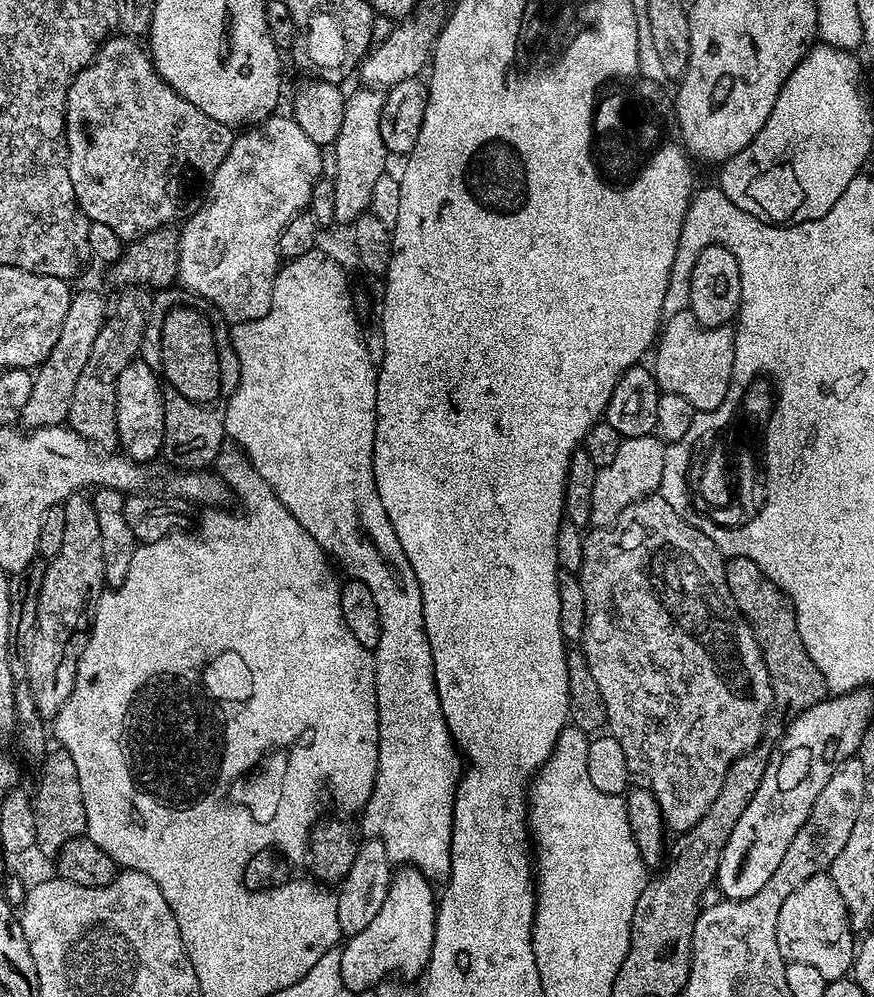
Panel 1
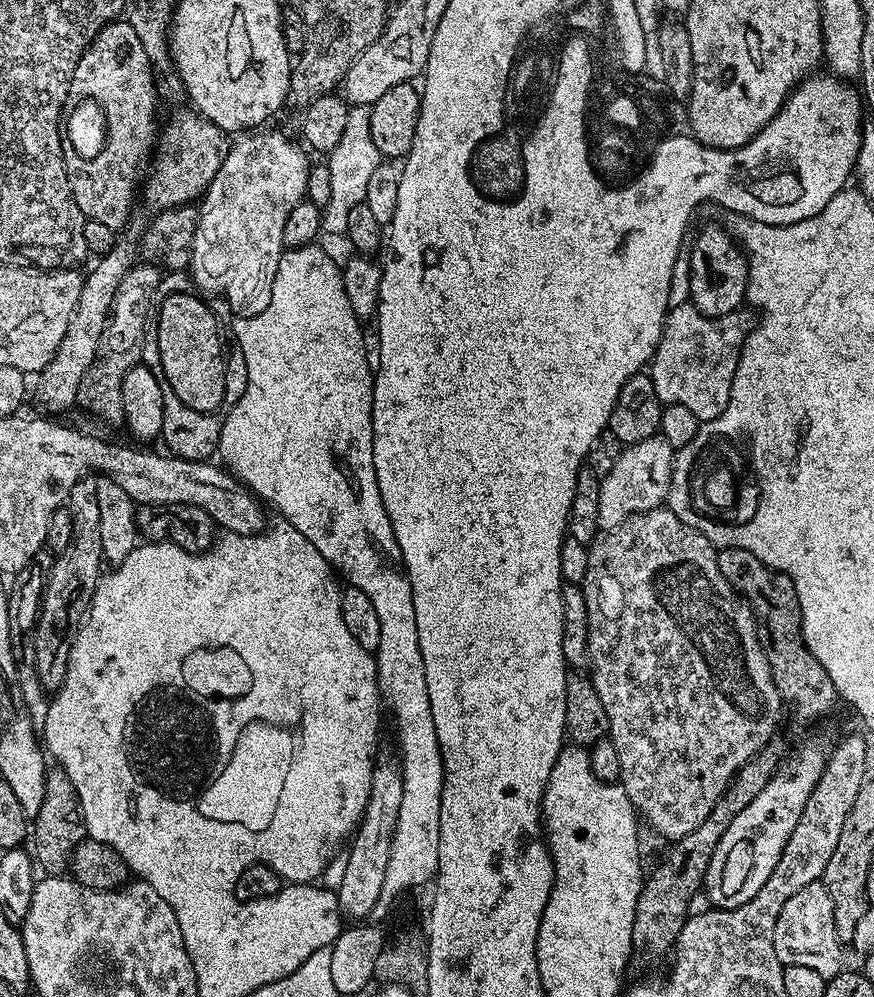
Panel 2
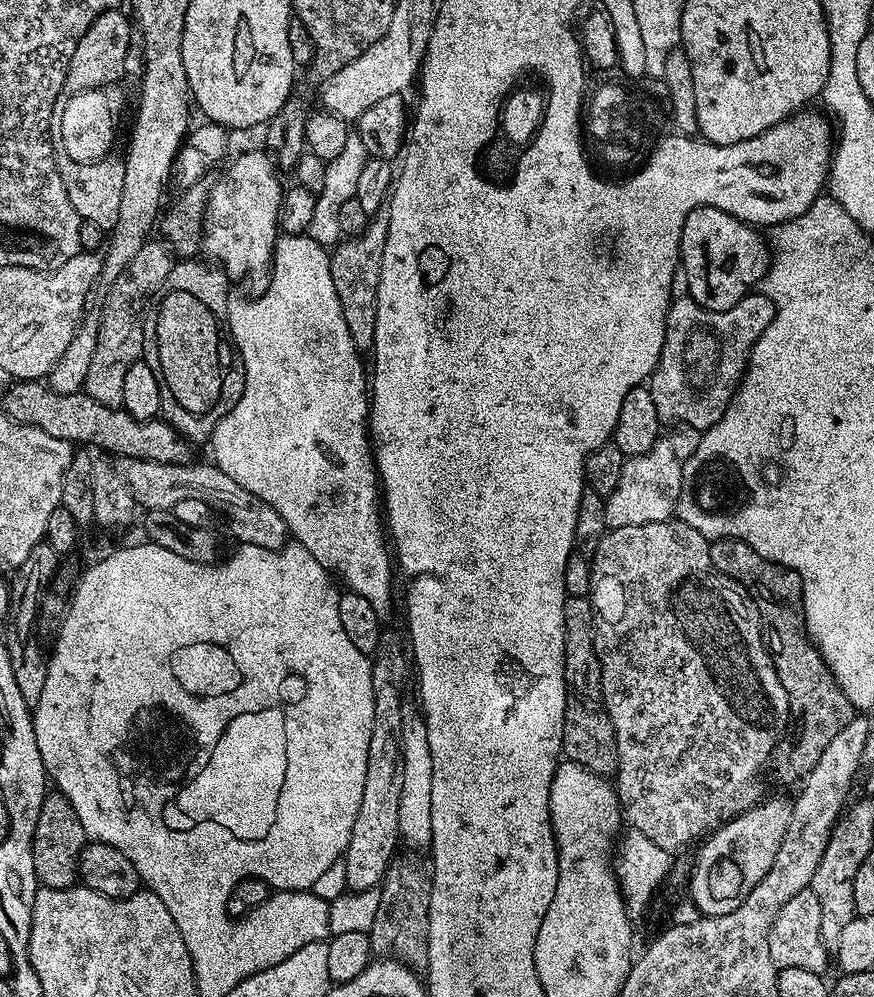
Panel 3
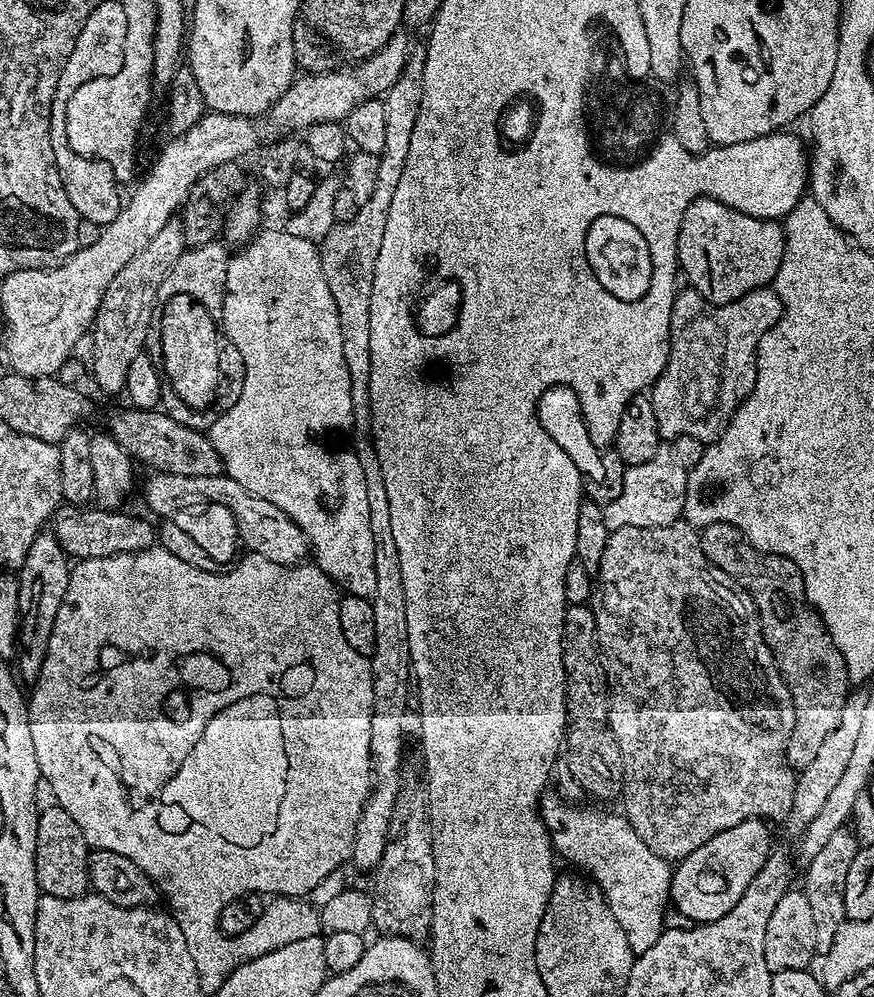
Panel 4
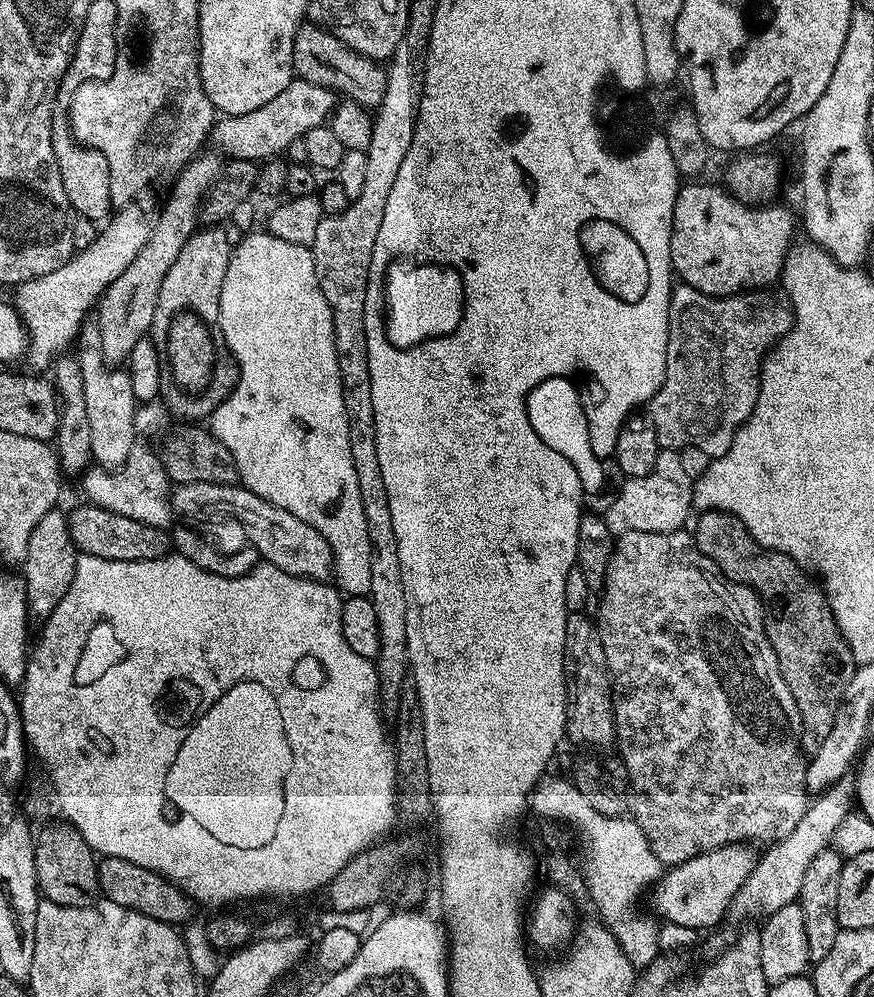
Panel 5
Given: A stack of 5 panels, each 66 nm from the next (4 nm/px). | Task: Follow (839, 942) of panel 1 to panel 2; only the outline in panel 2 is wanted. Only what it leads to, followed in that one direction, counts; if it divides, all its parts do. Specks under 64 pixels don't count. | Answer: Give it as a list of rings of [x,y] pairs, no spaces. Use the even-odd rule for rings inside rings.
[[[817,882],[798,890],[786,906],[782,906],[782,914],[778,914],[778,922],[774,926],[774,954],[781,965],[810,966],[810,970],[818,970],[825,978],[831,978],[842,971],[840,964],[840,944],[828,927],[832,924],[832,908],[834,901],[828,895],[823,883]]]

